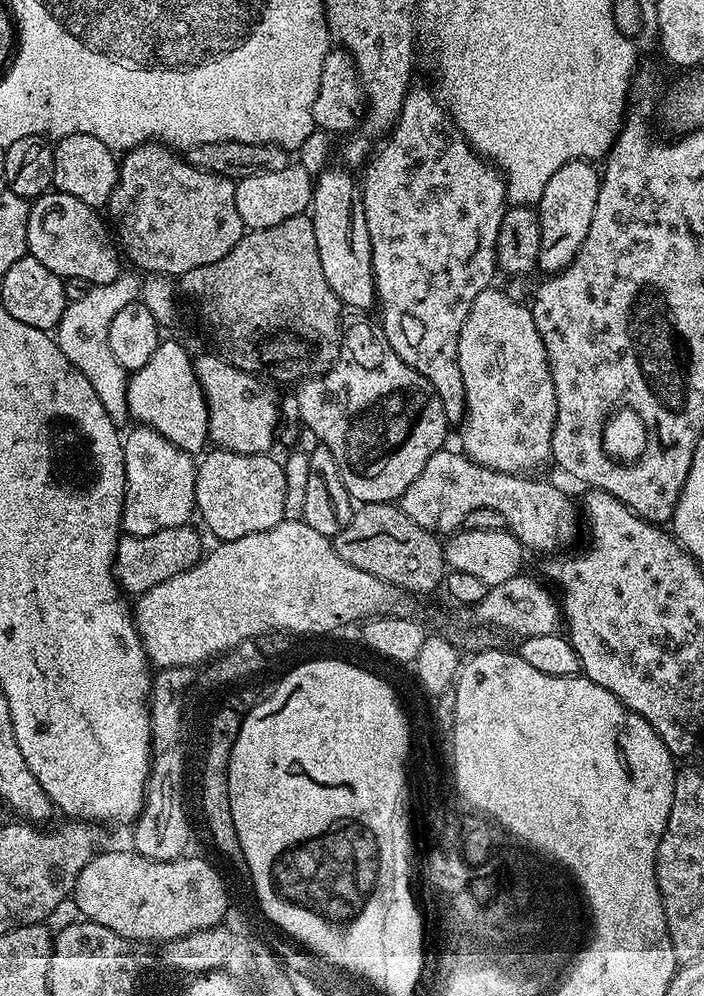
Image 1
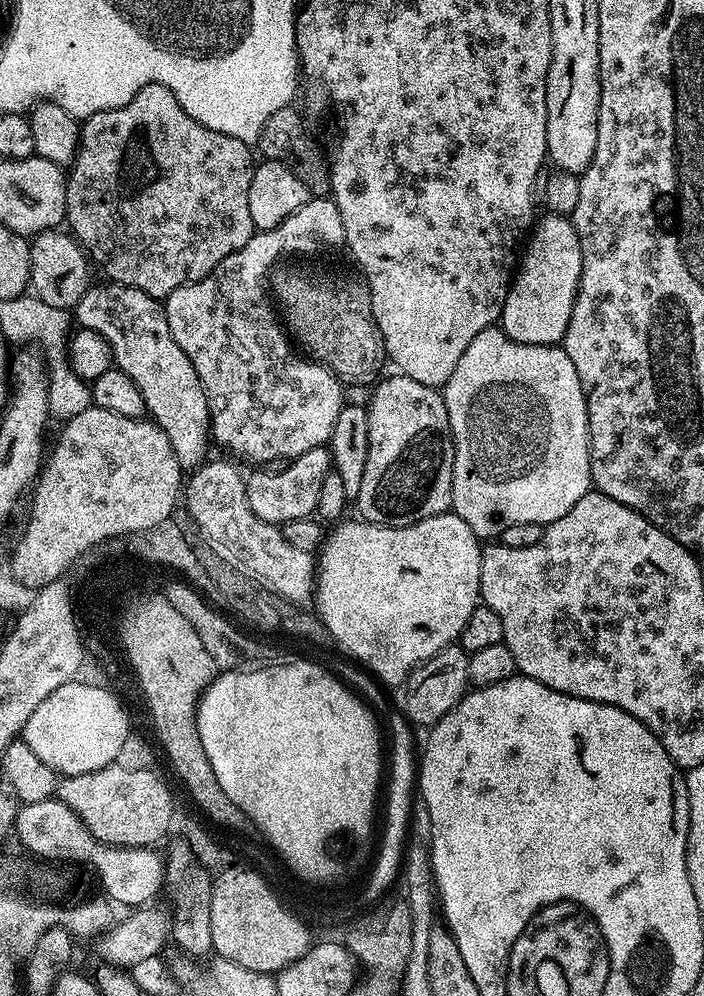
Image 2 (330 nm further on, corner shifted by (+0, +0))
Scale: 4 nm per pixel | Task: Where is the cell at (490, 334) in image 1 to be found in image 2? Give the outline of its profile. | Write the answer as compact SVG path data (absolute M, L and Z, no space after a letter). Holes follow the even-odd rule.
M498 326L482 330L466 346L458 366L454 366L454 374L442 385L442 395L454 446L451 511L476 536L499 537L506 526L518 522L553 524L592 488L588 400L584 390L580 374L574 370L574 362L570 362L570 354L566 354L563 346L514 342Z

